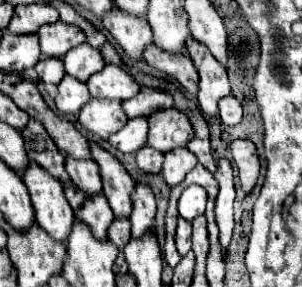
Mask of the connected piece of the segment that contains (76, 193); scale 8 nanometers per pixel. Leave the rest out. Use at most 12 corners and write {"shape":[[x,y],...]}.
{"shape":[[65,187],[75,219],[95,239],[105,241],[113,221],[105,195],[87,199],[77,187]]}

